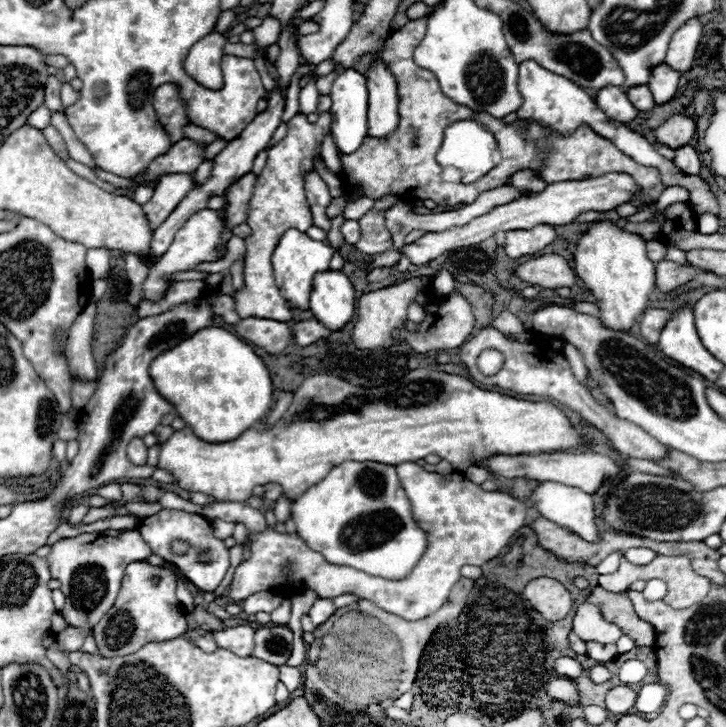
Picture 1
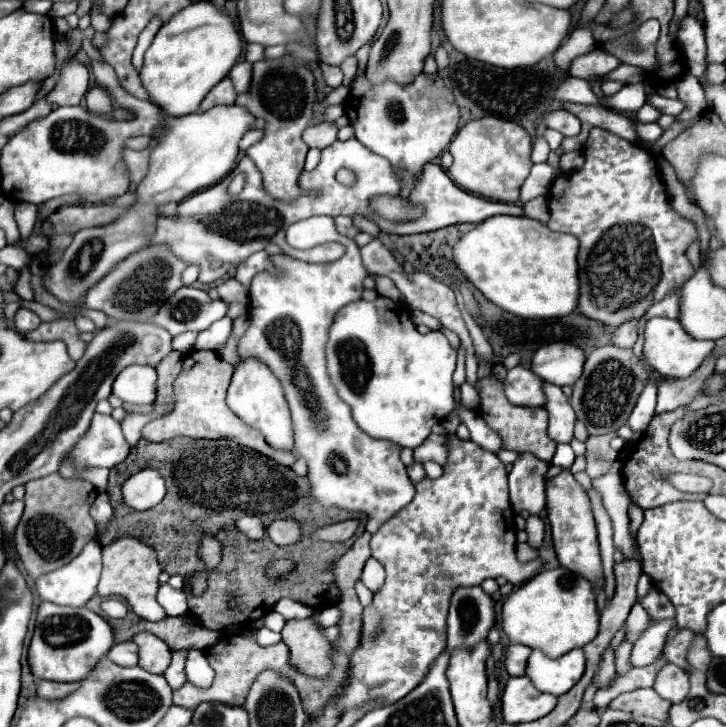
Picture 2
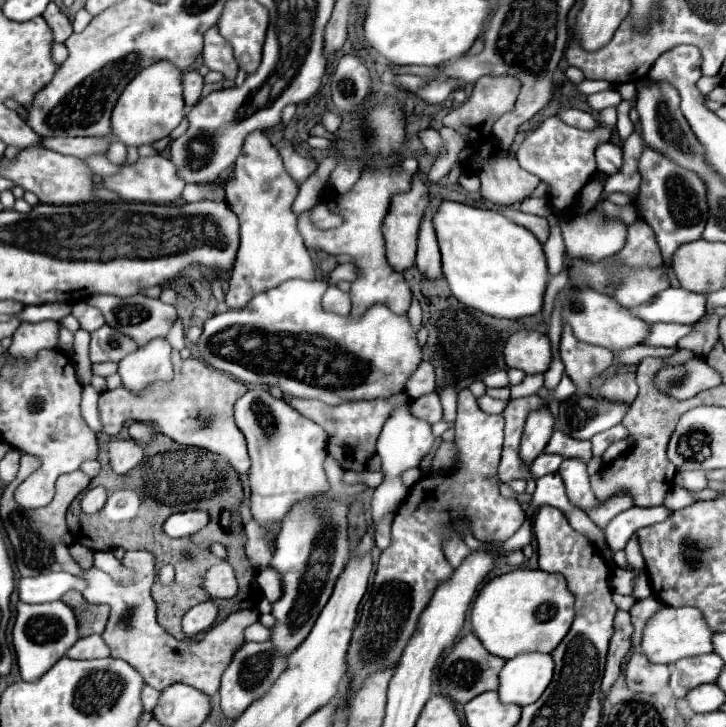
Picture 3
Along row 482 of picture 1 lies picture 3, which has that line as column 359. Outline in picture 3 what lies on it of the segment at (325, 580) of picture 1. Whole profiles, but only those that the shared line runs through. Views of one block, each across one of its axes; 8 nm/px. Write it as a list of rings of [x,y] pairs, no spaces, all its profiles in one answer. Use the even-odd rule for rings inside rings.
[[[284,394],[284,400],[298,410],[302,416],[310,418],[318,426],[322,426],[328,432],[328,456],[334,458],[342,470],[354,470],[354,472],[364,472],[366,462],[374,456],[376,452],[376,440],[382,430],[382,424],[386,422],[388,414],[392,408],[400,402],[404,402],[404,396],[392,396],[388,400],[358,400],[358,402],[344,402],[338,406],[328,406],[318,400],[310,398],[296,398],[290,394]]]

